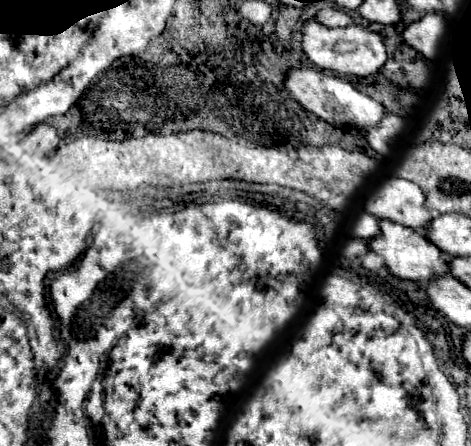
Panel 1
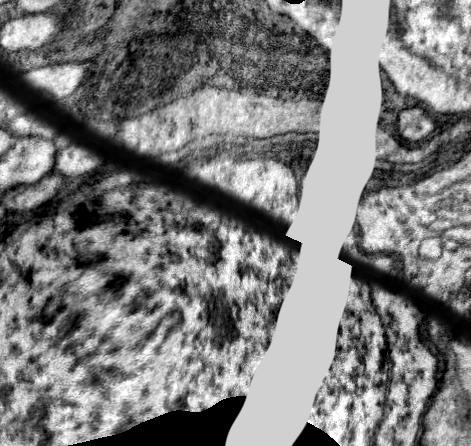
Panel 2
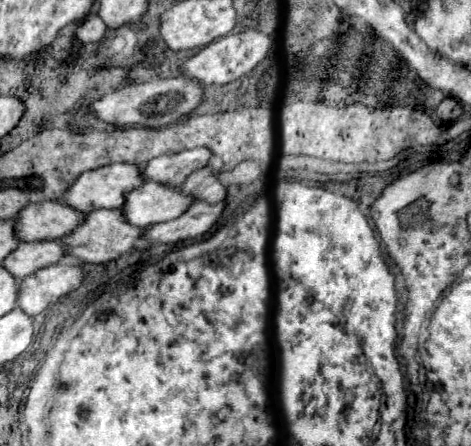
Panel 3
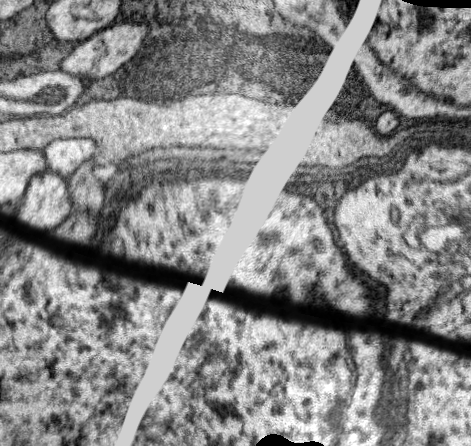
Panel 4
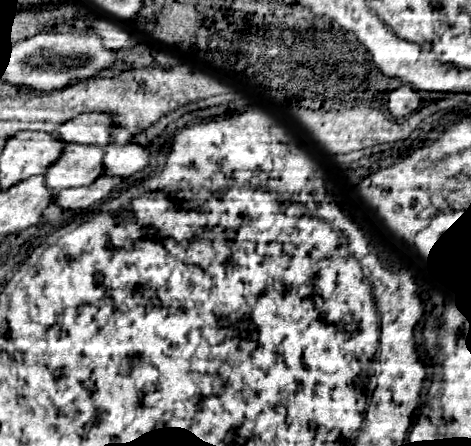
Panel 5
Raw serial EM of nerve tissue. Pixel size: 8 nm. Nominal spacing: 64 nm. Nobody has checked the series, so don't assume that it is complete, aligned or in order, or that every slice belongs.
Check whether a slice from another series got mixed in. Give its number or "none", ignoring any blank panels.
none

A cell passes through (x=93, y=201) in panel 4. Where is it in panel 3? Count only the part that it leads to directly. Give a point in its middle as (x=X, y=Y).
(x=204, y=184)

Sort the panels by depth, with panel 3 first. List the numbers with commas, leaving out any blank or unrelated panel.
3, 4, 1, 5, 2

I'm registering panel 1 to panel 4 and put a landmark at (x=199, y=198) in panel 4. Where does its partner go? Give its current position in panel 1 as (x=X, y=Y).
(x=214, y=222)

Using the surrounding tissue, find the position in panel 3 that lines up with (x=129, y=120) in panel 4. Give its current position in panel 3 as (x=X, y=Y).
(x=246, y=132)

